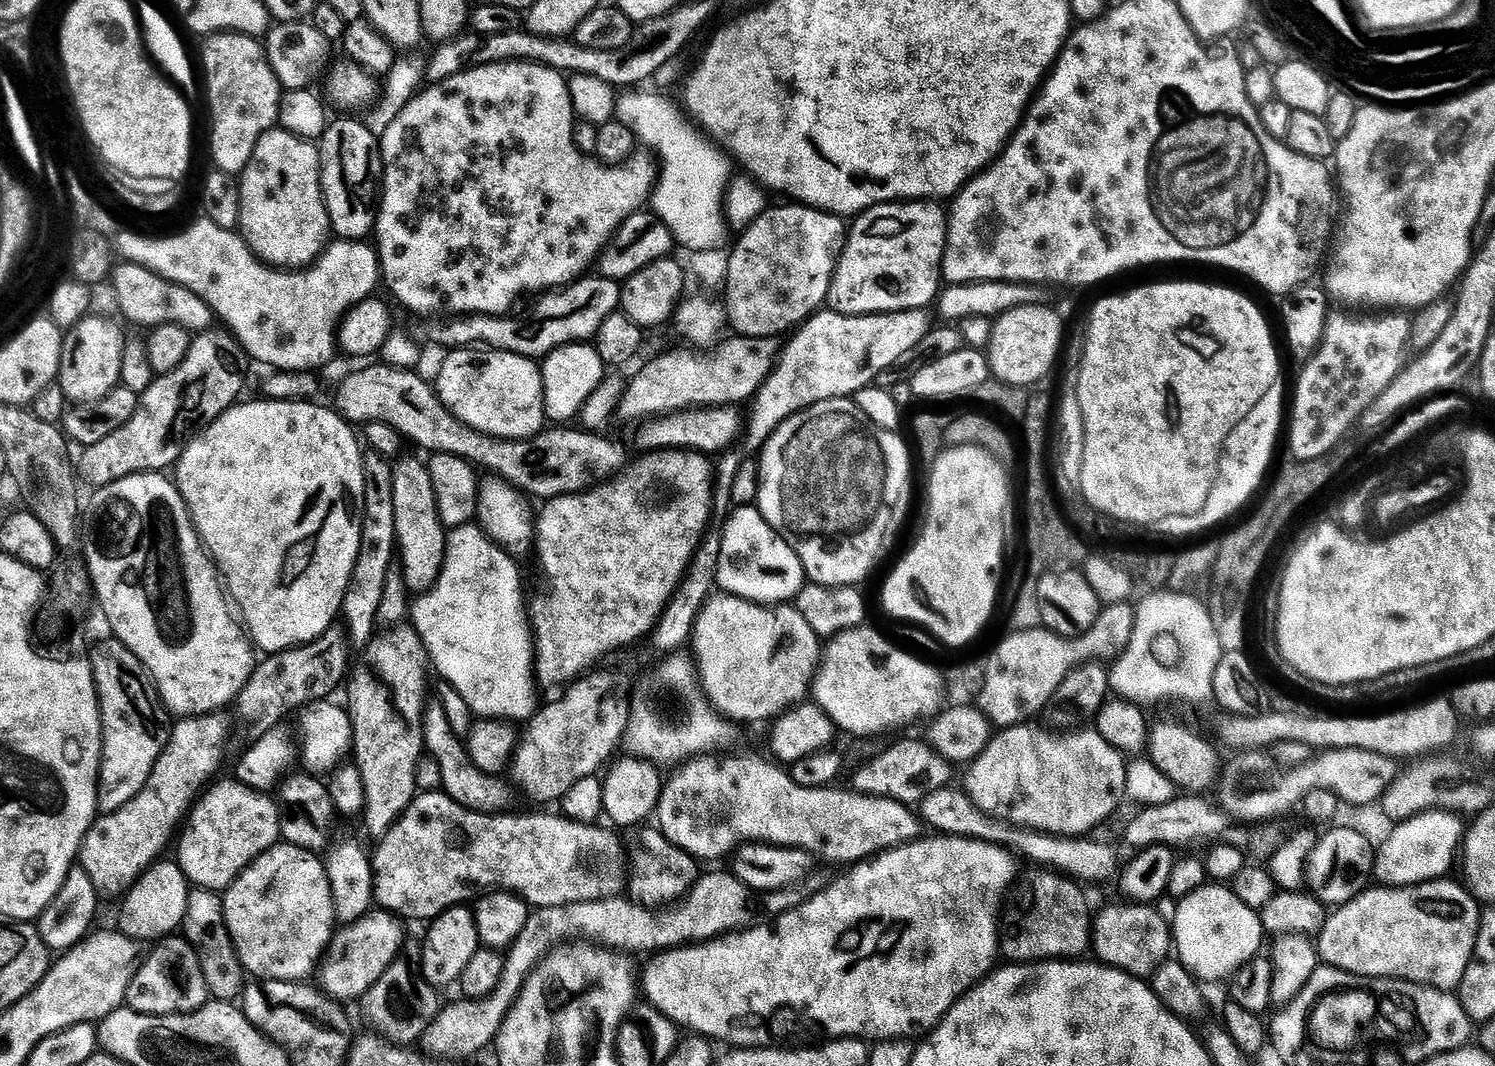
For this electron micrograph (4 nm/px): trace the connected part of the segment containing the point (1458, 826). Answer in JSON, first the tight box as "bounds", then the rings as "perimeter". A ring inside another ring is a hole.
{"bounds":[1376,812,1466,888],"perimeter":[[[1421,812],[1414,818],[1397,823],[1396,828],[1376,848],[1376,871],[1379,883],[1393,888],[1402,888],[1413,884],[1427,884],[1449,875],[1452,858],[1457,857],[1458,847],[1465,835],[1466,824],[1453,812]]]}

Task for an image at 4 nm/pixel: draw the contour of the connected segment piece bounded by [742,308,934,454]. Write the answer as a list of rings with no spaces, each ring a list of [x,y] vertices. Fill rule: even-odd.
[[[911,308],[905,312],[881,312],[874,316],[844,316],[831,310],[821,310],[809,316],[795,329],[796,337],[789,344],[783,345],[767,382],[756,391],[750,413],[756,428],[746,428],[750,442],[742,444],[752,444],[752,454],[759,453],[766,441],[776,433],[776,427],[786,422],[795,412],[805,411],[824,400],[855,397],[858,390],[869,387],[880,374],[894,369],[907,351],[914,351],[919,346],[934,327],[934,321],[928,314],[923,308]]]

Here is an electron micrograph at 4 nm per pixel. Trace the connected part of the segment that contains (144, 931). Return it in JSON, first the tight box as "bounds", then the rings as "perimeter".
{"bounds":[119,858,189,942],"perimeter":[[[168,858],[161,859],[143,872],[123,897],[119,931],[141,942],[160,940],[170,935],[175,928],[177,931],[184,922],[189,891],[189,882],[179,865],[173,861],[171,864]]]}

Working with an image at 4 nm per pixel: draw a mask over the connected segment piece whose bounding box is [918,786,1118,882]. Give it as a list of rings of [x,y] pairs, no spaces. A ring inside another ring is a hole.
[[[949,786],[929,793],[918,804],[918,810],[920,810],[921,818],[932,827],[933,833],[945,836],[966,836],[973,840],[985,840],[988,844],[998,844],[1017,853],[1022,852],[1026,856],[1033,856],[1036,860],[1045,860],[1046,863],[1054,867],[1051,869],[1059,870],[1080,882],[1108,880],[1112,875],[1113,879],[1118,872],[1114,849],[1107,848],[1104,844],[1095,844],[1092,838],[1049,836],[1030,832],[1026,828],[1013,828],[1010,824],[996,821],[983,812],[979,812],[967,792],[956,786]]]

